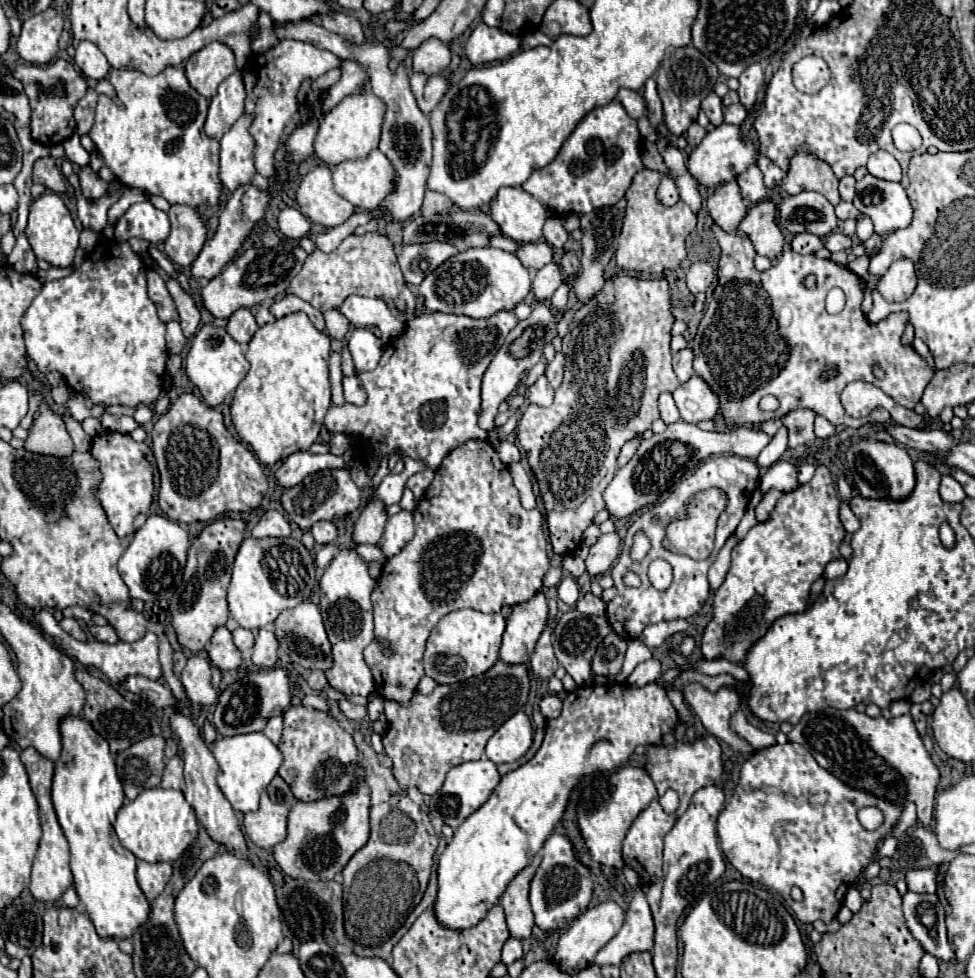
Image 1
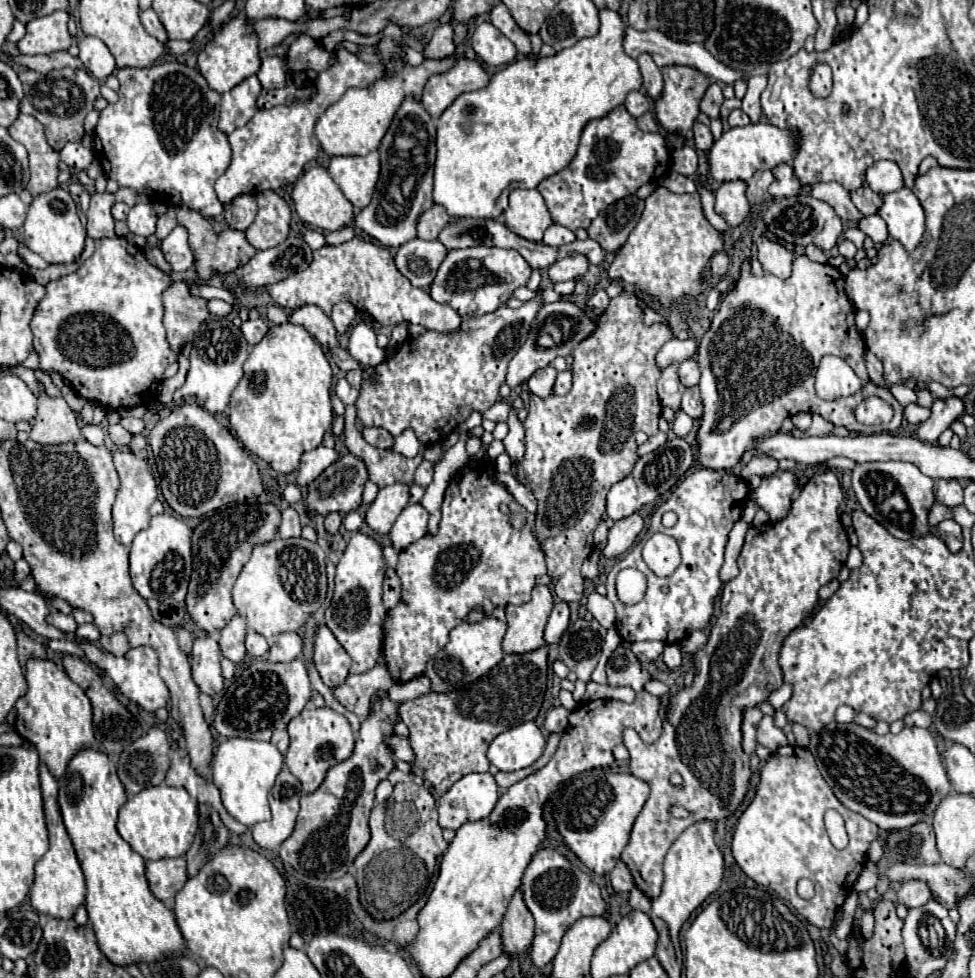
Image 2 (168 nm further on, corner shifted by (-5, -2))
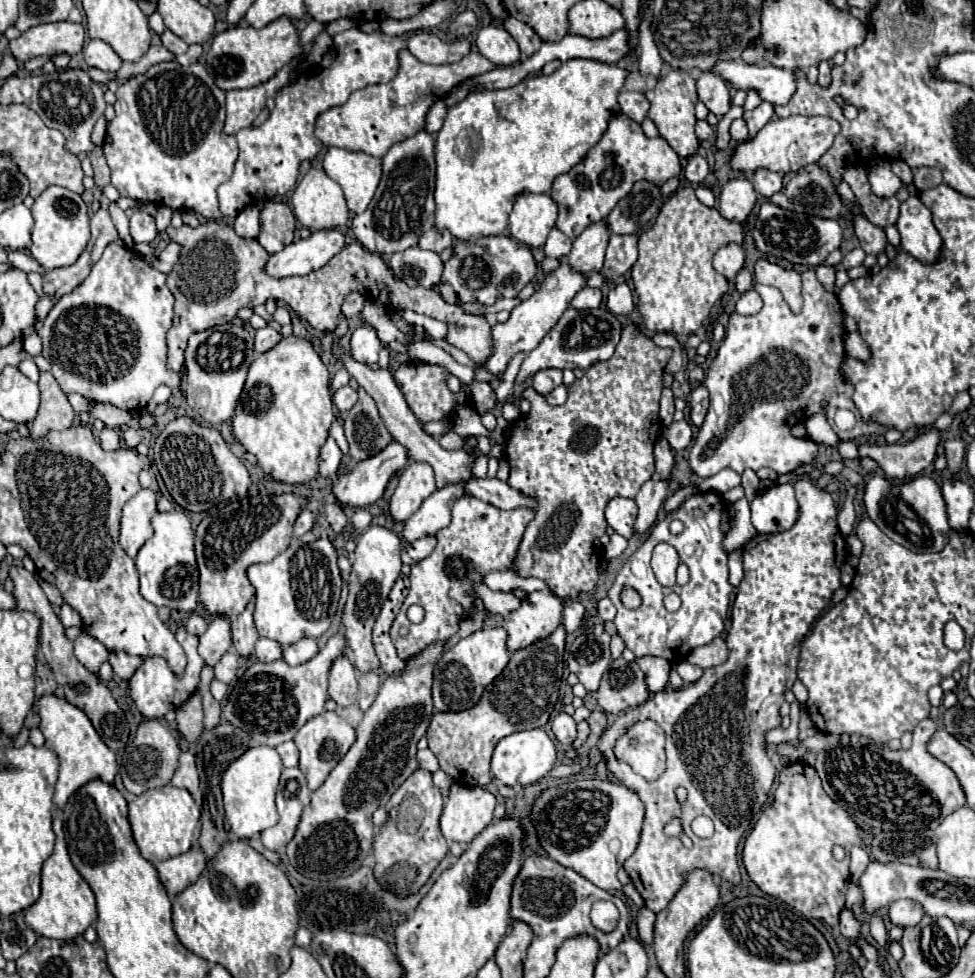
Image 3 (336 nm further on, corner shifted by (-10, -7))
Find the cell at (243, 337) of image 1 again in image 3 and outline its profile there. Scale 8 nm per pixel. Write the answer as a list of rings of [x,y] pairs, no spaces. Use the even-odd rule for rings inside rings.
[[[264,327],[264,329],[258,329],[256,331],[256,343],[254,343],[254,349],[256,353],[264,353],[268,349],[272,349],[276,343],[280,341],[280,333],[274,329],[274,327]]]

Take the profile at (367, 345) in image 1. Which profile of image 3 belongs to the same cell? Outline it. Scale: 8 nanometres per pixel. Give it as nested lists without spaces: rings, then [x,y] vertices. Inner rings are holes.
[[[364,323],[362,327],[358,327],[352,333],[350,339],[350,353],[356,361],[366,363],[366,365],[374,365],[378,361],[378,351],[380,351],[382,343],[378,339],[378,333],[372,325]]]

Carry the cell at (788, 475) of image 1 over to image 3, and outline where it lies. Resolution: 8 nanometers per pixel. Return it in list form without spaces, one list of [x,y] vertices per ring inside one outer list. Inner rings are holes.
[[[792,483],[760,491],[750,503],[750,509],[752,525],[758,533],[780,533],[790,529],[798,519],[798,503]]]

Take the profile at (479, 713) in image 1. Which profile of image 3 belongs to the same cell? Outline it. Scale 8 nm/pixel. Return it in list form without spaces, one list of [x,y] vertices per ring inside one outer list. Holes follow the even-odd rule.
[[[560,625],[550,637],[518,649],[506,669],[496,677],[482,693],[480,701],[460,713],[434,713],[426,731],[428,747],[436,755],[440,769],[448,773],[458,785],[488,785],[490,757],[496,743],[516,731],[544,727],[558,699],[558,687],[562,681],[562,657],[564,657],[564,627]]]

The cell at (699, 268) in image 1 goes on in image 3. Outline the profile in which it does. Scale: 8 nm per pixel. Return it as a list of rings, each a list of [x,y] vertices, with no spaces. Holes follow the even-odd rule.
[[[726,245],[716,251],[714,255],[714,269],[724,275],[728,281],[736,277],[736,273],[744,267],[744,251],[740,245]]]

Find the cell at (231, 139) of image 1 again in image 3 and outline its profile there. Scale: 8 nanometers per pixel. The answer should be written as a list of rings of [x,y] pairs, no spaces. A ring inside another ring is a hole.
[[[358,27],[334,35],[332,49],[324,55],[322,63],[304,71],[296,83],[284,87],[276,95],[276,107],[270,117],[258,127],[242,129],[236,139],[240,155],[230,181],[218,187],[220,211],[226,217],[236,217],[246,205],[284,197],[296,187],[300,177],[300,163],[314,159],[322,143],[314,135],[314,123],[320,113],[344,105],[348,97],[366,85],[388,83],[398,71],[398,51],[406,47],[402,37],[384,33],[362,33]]]

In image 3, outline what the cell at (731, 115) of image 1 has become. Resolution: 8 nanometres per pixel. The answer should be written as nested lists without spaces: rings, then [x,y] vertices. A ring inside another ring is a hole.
[[[736,119],[730,127],[730,135],[734,141],[746,141],[748,139],[748,127],[746,127],[746,121],[744,119]]]

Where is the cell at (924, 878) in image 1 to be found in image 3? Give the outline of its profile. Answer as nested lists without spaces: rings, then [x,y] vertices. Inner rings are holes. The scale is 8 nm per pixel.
[[[894,901],[890,905],[890,921],[894,925],[902,925],[902,927],[910,927],[910,925],[918,925],[920,919],[924,917],[924,909],[920,909],[920,905],[916,905],[916,901]]]

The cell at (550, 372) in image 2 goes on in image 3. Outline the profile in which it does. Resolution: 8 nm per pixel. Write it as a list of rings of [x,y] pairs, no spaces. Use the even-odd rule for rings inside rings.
[[[544,369],[532,377],[532,387],[540,395],[552,393],[552,389],[556,389],[560,383],[562,383],[562,371],[560,369]]]

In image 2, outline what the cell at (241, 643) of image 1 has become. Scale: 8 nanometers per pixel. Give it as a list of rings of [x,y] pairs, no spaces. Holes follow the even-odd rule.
[[[253,630],[247,634],[245,644],[247,644],[247,654],[251,658],[261,658],[261,656],[265,656],[269,652],[269,644],[267,644],[265,636],[261,636],[261,634],[253,632]]]

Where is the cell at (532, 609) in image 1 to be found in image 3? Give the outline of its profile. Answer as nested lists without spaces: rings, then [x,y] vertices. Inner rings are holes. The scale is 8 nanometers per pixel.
[[[536,591],[536,593],[530,593],[516,611],[506,615],[500,625],[508,631],[508,649],[518,651],[532,645],[534,641],[548,637],[560,623],[562,623],[562,601],[550,591],[540,591],[540,593]]]

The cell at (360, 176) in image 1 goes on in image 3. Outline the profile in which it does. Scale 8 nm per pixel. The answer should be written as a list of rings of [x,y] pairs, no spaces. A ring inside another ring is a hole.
[[[330,147],[324,157],[324,171],[344,189],[348,209],[352,213],[362,213],[380,183],[382,161],[360,151],[352,153],[346,149]]]

